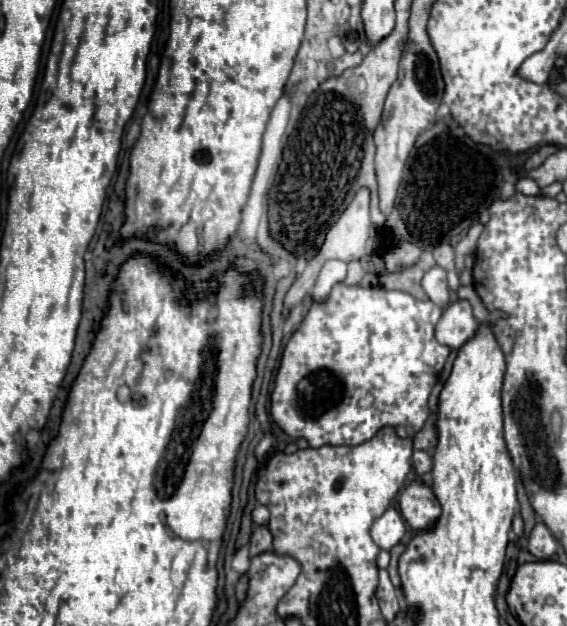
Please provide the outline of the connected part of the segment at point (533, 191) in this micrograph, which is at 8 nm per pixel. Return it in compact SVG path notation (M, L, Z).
M517 176L515 180L515 190L527 194L527 196L537 196L539 194L539 186L533 178L527 178L527 176Z

